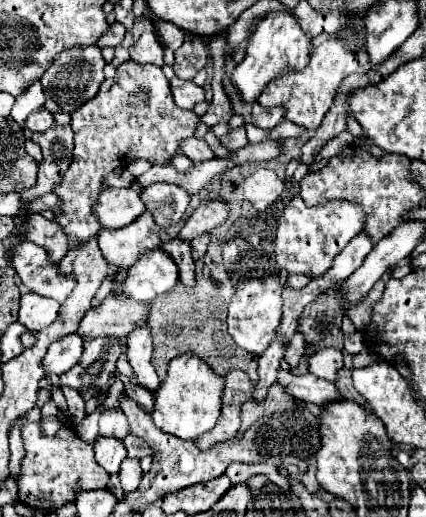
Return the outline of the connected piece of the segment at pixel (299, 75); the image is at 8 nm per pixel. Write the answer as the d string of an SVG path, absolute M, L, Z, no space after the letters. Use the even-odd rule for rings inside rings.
M337 38L323 42L319 48L313 48L309 58L311 60L303 70L289 70L289 72L283 72L281 76L277 76L275 80L271 80L257 102L265 108L285 106L287 120L291 120L307 130L317 130L333 102L339 82L353 72L365 72L365 70L361 68L357 56L347 50L345 40L337 40Z

